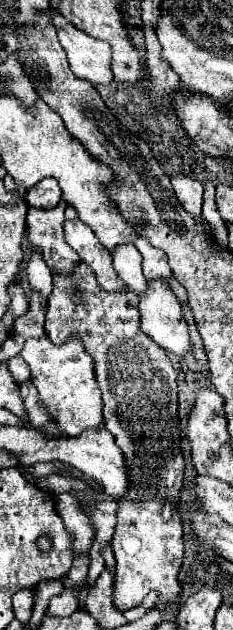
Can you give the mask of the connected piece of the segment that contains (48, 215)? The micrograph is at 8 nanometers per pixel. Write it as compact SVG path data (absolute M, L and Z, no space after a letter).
M66 202L50 210L28 208L28 240L32 248L40 248L52 272L72 272L80 262L78 254L64 242L64 208Z

